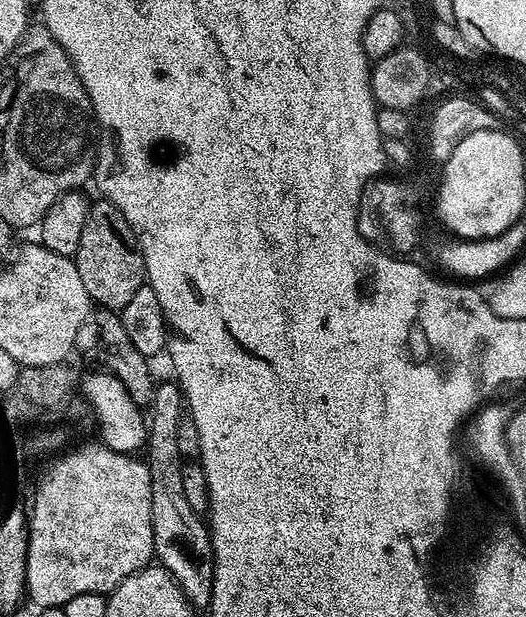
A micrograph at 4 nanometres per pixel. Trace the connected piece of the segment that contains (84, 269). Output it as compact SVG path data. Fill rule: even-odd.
M105 199L91 204L88 223L84 223L84 235L80 235L80 247L73 258L80 271L84 291L88 291L91 302L103 310L122 310L132 300L132 295L147 284L144 259L132 227L128 227L128 219L120 215L117 207Z

